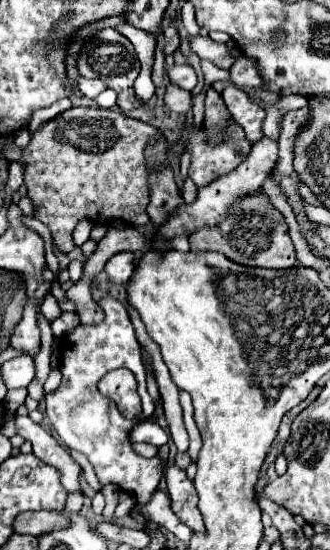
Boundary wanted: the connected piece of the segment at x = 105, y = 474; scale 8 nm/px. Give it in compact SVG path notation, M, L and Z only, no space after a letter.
M112 296L102 298L98 304L104 310L104 316L106 316L104 322L98 326L82 326L80 324L64 338L62 364L60 364L62 384L54 394L46 396L46 400L44 400L46 414L52 422L52 426L56 428L58 436L62 438L62 442L68 448L78 450L88 456L88 460L94 466L94 472L102 484L114 482L124 492L130 492L134 496L136 504L134 504L130 516L136 518L136 516L142 516L144 506L150 502L150 498L160 482L166 462L160 458L159 454L154 458L144 458L144 456L136 454L128 440L128 432L136 422L126 420L122 414L118 414L118 410L106 396L96 392L96 384L106 372L110 372L114 368L128 368L136 376L138 394L142 396L144 416L150 416L154 412L154 400L146 390L146 370L142 364L142 348L134 336L134 328L128 318L126 306L118 300L114 300Z

